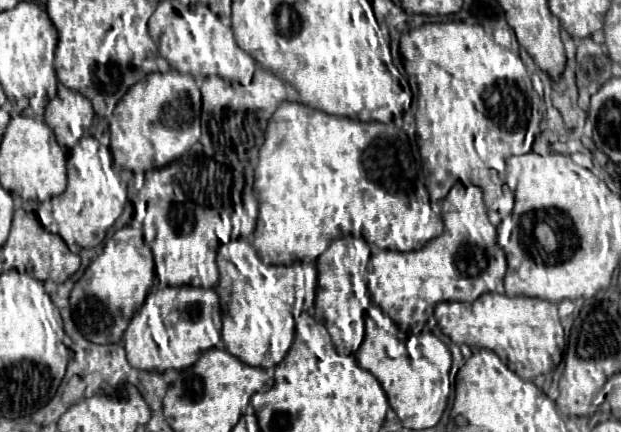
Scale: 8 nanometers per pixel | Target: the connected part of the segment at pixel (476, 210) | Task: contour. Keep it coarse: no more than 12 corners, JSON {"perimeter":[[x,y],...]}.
{"perimeter":[[457,182],[445,230],[379,250],[367,288],[419,334],[443,302],[493,292],[507,262],[481,188]]}

